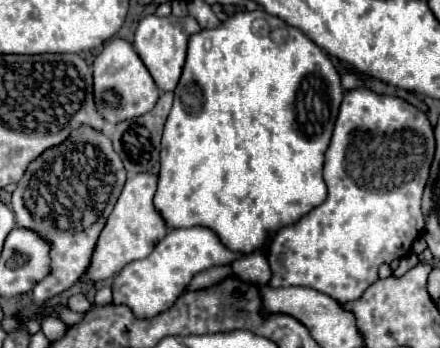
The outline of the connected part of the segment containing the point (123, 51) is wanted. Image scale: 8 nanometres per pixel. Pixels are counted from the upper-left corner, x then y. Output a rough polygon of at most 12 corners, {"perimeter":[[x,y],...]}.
{"perimeter":[[125,39],[91,67],[105,121],[145,115],[159,89]]}

